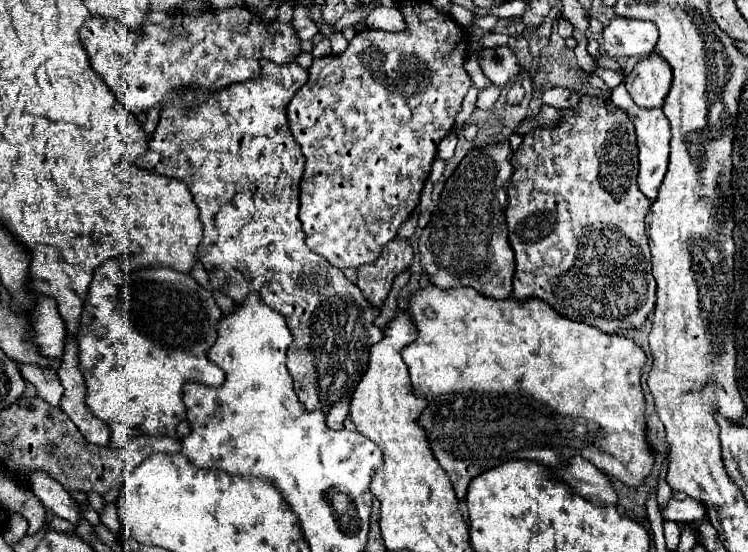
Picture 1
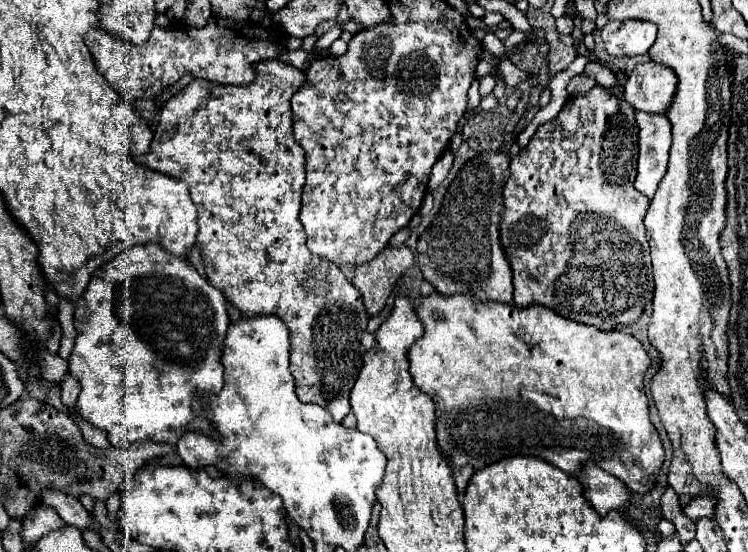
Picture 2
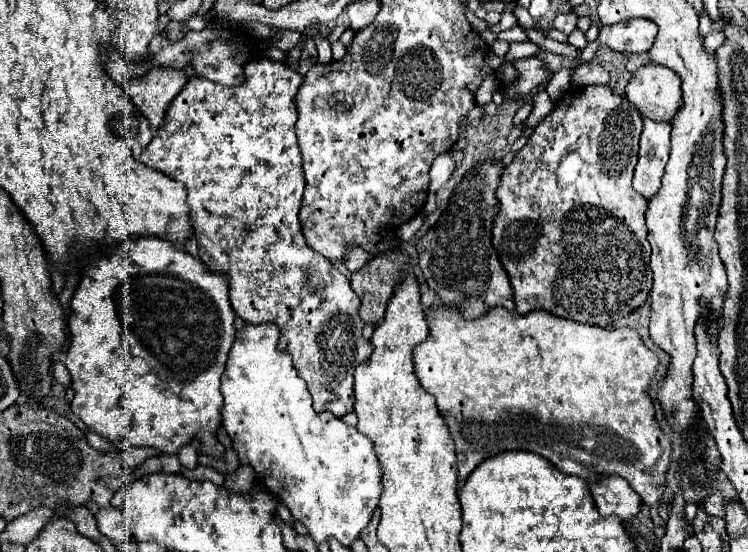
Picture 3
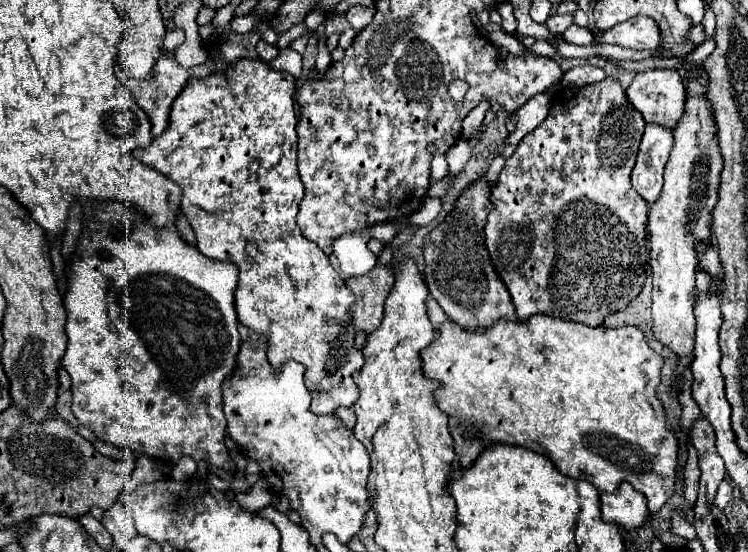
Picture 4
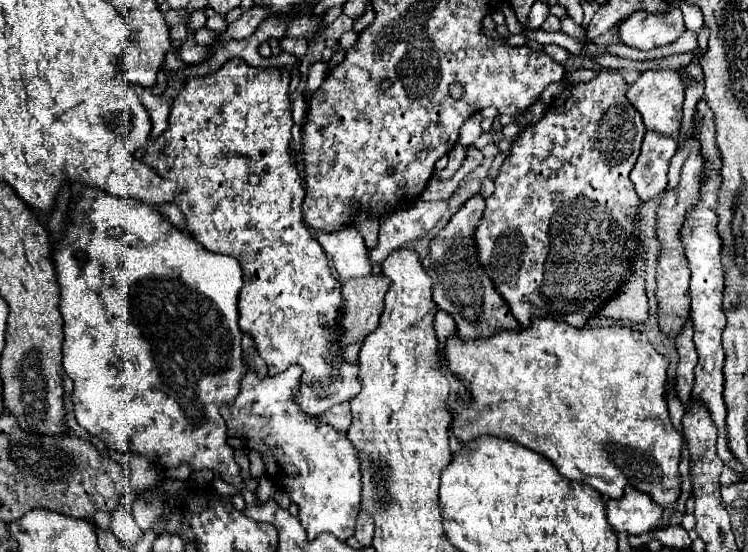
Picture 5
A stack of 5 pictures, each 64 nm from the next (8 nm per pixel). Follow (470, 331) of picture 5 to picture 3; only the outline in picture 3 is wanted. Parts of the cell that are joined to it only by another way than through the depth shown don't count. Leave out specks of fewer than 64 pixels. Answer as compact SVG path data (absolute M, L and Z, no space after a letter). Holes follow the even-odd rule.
M488 158L466 172L462 182L454 188L440 220L418 242L418 264L426 284L440 296L442 304L460 304L466 318L478 318L492 306L514 310L508 274L500 268L500 260L492 248L492 222L494 214L500 210L496 188L500 186L502 170L500 160Z

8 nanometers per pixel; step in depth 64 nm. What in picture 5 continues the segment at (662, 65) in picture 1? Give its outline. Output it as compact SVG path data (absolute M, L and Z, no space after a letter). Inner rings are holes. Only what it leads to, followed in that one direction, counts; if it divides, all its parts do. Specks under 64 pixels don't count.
M648 70L642 72L640 78L628 88L626 98L630 100L630 104L634 108L638 108L638 112L644 118L644 124L648 130L660 132L660 134L668 134L674 136L680 130L680 122L682 122L682 102L684 102L684 86L680 76L674 70Z

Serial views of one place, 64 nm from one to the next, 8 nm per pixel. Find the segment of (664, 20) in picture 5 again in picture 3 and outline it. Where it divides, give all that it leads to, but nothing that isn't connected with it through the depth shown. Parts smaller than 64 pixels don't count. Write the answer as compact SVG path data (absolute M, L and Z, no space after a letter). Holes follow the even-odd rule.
M634 18L628 22L602 26L596 42L589 42L582 50L580 58L584 62L592 62L600 47L608 47L614 52L622 54L642 54L648 52L656 38L656 24L646 18Z

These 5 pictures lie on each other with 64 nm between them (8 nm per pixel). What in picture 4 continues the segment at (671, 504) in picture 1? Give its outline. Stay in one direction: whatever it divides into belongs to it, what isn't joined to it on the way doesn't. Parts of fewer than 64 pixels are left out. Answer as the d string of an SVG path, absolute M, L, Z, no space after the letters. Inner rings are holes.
M722 482L720 486L718 486L718 492L716 492L718 496L714 498L714 506L718 508L718 510L724 510L724 506L732 500L732 486L728 484L728 482Z

